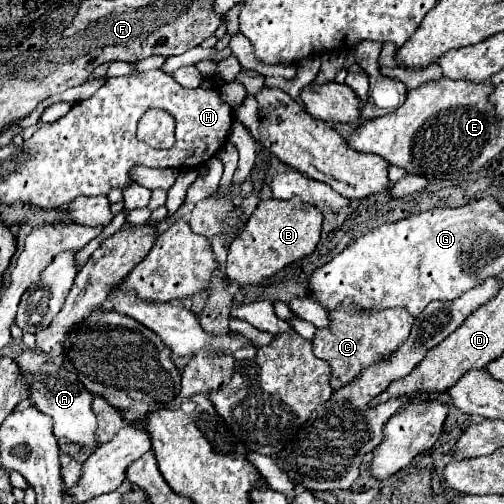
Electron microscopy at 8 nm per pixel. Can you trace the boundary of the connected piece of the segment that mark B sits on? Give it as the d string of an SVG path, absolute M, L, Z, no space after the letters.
M302 199L260 201L242 233L228 247L228 279L238 285L254 285L284 269L286 265L310 255L320 241L322 219L322 211L316 205L304 203Z

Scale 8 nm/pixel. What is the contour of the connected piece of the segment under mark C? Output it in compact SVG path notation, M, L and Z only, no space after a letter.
M342 303L336 311L328 311L330 325L326 329L316 329L312 349L318 359L324 359L330 365L330 383L332 389L340 389L354 381L362 367L368 367L384 355L392 353L398 345L402 345L410 333L414 317L404 309L384 309L384 311L364 311L354 303Z

